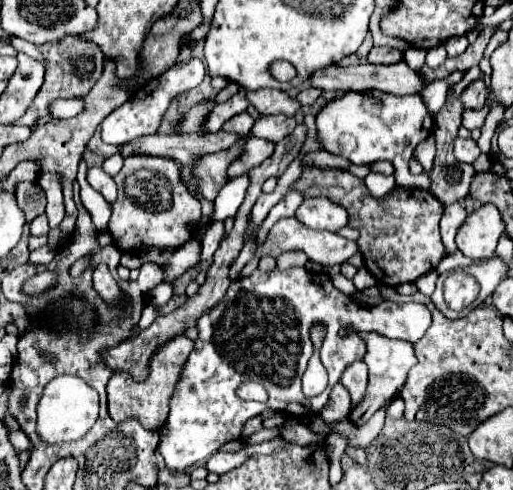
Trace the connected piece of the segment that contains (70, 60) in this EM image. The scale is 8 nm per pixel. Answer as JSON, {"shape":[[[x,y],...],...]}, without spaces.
{"shape":[[[65,37],[65,45],[45,43],[45,45],[41,45],[41,53],[47,61],[45,83],[43,83],[41,91],[37,93],[35,101],[31,103],[31,107],[27,109],[27,113],[21,117],[21,125],[25,125],[25,127],[33,127],[39,117],[49,115],[49,105],[53,99],[87,95],[91,91],[91,87],[95,85],[95,81],[101,77],[103,65],[105,65],[105,57],[103,57],[101,49],[79,37]]]}

